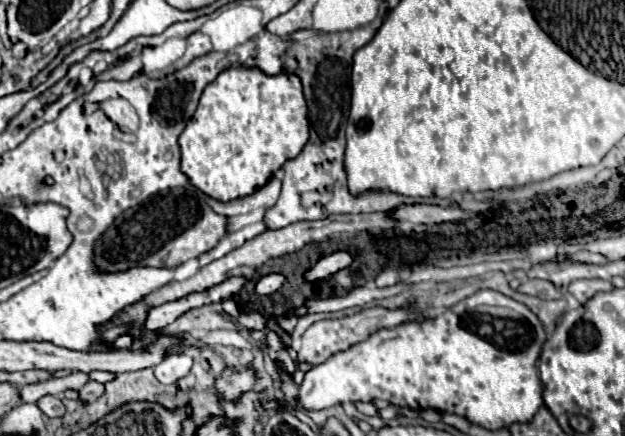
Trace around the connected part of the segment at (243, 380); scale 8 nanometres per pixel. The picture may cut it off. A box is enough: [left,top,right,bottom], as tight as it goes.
[213,366,255,402]

